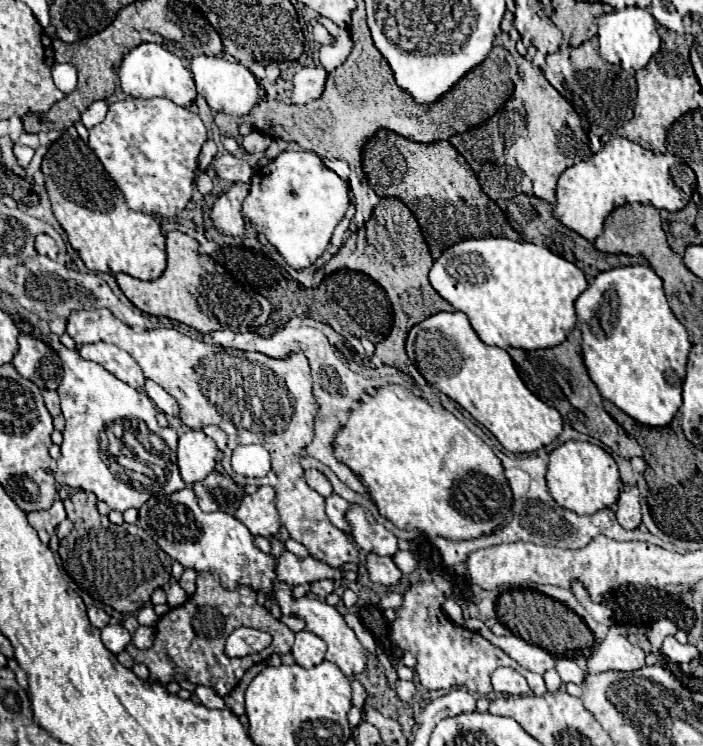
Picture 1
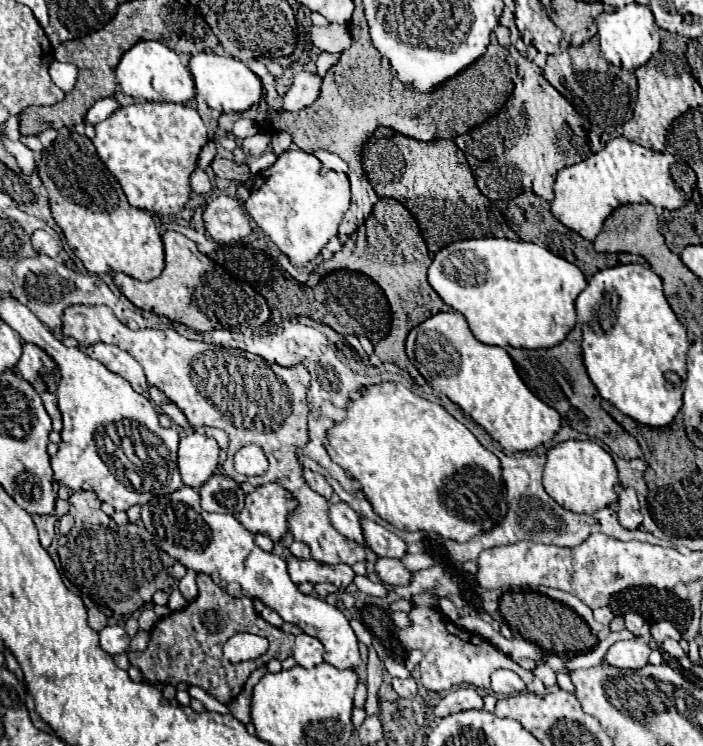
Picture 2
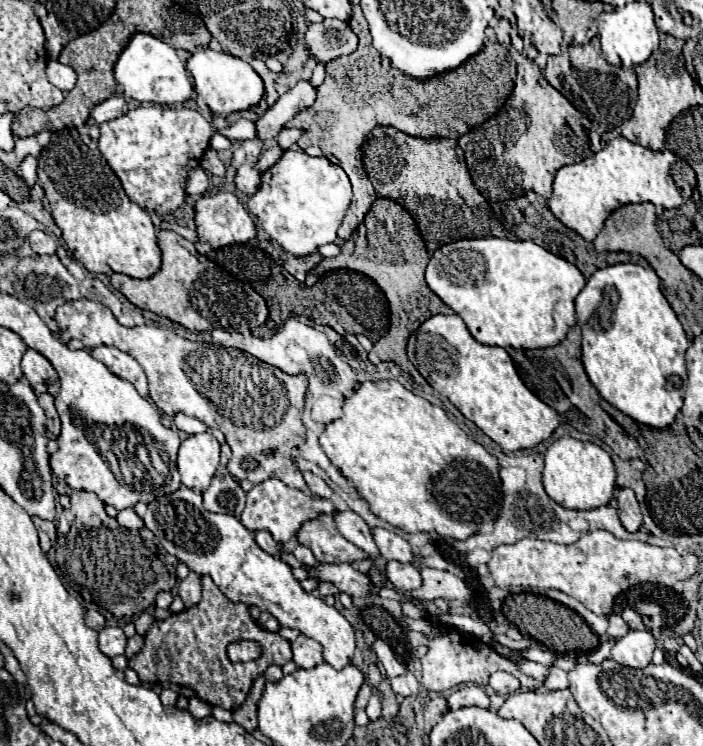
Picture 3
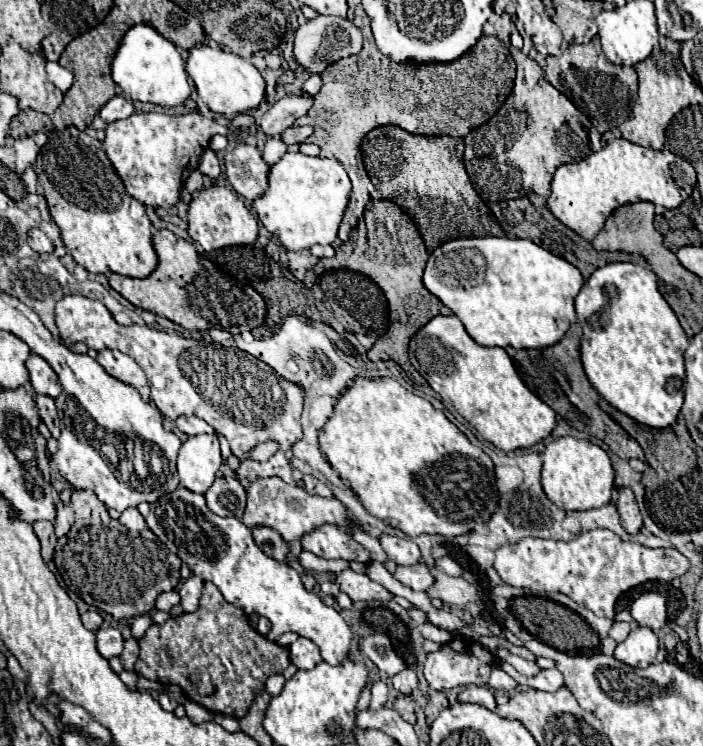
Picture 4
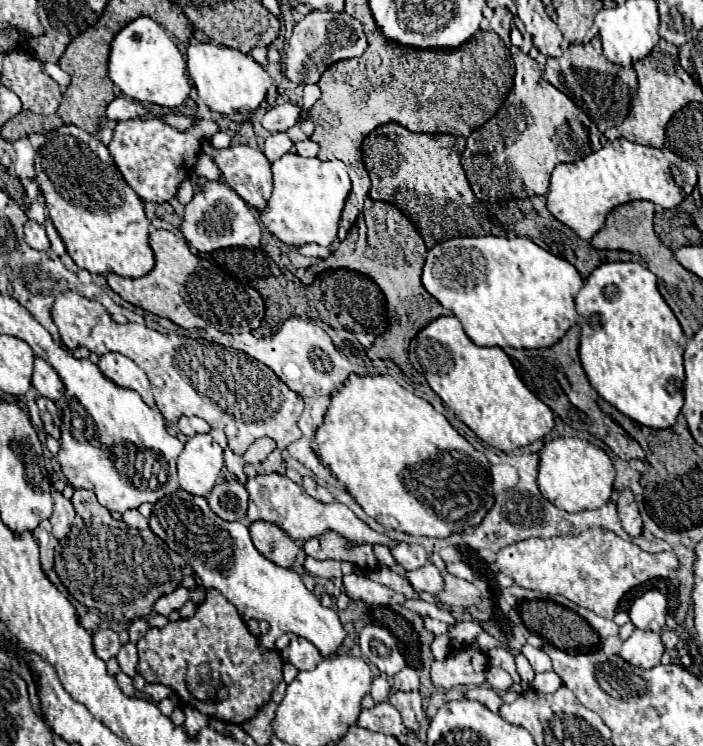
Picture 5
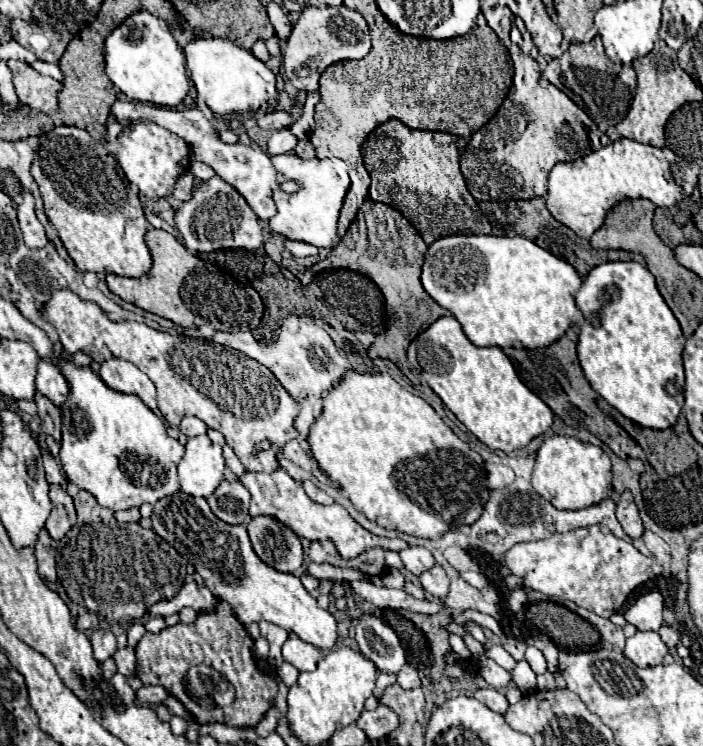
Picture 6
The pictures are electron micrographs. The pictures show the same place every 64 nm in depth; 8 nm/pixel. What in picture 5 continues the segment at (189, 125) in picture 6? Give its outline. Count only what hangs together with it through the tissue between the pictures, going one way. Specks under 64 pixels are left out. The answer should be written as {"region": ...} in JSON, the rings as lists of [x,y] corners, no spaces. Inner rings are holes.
{"region":[[[114,98],[108,108],[106,108],[106,118],[120,122],[120,120],[128,120],[128,118],[142,118],[146,116],[146,108],[140,102],[128,100],[128,98]],[[170,114],[170,116],[164,116],[162,118],[166,124],[170,124],[170,126],[174,126],[176,130],[188,130],[190,128],[190,124],[192,124],[192,120],[194,118],[190,118],[190,116],[176,116],[176,114]],[[206,142],[202,146],[202,154],[210,154],[214,158],[220,172],[226,178],[226,184],[232,186],[232,190],[236,190],[238,196],[242,196],[250,206],[254,206],[256,210],[266,206],[266,200],[270,198],[270,192],[272,192],[272,170],[270,170],[270,162],[266,160],[266,156],[262,154],[260,148],[250,148],[248,144],[238,144],[234,148],[218,150],[218,148],[210,146],[210,142]]]}

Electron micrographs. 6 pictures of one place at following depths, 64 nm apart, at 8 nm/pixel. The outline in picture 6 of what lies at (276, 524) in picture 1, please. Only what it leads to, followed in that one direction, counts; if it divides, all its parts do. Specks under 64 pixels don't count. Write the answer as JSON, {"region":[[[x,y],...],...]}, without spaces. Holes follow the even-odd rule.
{"region":[[[282,468],[272,472],[272,474],[254,474],[254,472],[246,472],[242,476],[242,484],[250,490],[252,500],[250,500],[250,516],[270,516],[280,520],[284,526],[288,526],[292,532],[296,532],[298,538],[306,538],[306,540],[334,540],[338,552],[342,558],[354,558],[360,552],[364,552],[366,548],[386,548],[386,550],[402,550],[406,548],[404,540],[398,538],[382,538],[376,536],[372,532],[368,532],[366,528],[362,528],[350,514],[346,508],[342,508],[340,504],[332,504],[332,506],[324,506],[318,504],[314,500],[310,500],[302,488],[300,482],[292,480]]]}

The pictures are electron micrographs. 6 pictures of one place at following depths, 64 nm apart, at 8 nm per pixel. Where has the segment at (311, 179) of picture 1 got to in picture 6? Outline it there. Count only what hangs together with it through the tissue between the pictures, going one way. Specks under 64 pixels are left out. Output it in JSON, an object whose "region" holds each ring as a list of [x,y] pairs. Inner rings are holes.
{"region":[[[296,154],[274,156],[272,164],[276,168],[278,184],[294,180],[300,184],[300,190],[294,194],[286,194],[284,190],[274,190],[276,216],[272,216],[272,220],[268,220],[270,230],[288,240],[308,242],[318,248],[332,248],[336,242],[336,222],[340,216],[340,208],[342,208],[344,196],[350,188],[348,166],[338,158],[302,160]]]}

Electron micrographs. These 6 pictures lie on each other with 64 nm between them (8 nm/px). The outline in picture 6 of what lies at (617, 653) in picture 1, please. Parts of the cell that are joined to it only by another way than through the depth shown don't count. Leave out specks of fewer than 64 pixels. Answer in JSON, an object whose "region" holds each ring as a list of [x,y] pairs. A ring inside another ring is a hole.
{"region":[[[636,632],[632,638],[626,640],[624,656],[632,660],[636,666],[658,666],[662,664],[662,658],[668,654],[666,644],[658,636],[658,632]]]}

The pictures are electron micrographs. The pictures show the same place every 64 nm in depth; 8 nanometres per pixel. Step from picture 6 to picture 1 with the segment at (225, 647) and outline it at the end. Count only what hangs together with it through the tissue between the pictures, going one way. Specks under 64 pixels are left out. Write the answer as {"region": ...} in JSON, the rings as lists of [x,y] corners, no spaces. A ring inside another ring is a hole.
{"region":[[[200,572],[196,578],[196,592],[182,606],[176,606],[168,610],[162,618],[158,618],[154,646],[148,652],[140,652],[134,644],[128,644],[126,652],[136,662],[146,662],[150,666],[152,678],[160,684],[168,684],[172,680],[190,680],[202,686],[212,686],[218,696],[226,696],[252,664],[266,660],[270,654],[290,652],[292,640],[294,632],[282,620],[276,620],[264,606],[258,604],[256,590],[248,586],[226,590],[210,572]],[[238,626],[264,630],[272,636],[274,642],[262,652],[232,660],[224,654],[224,644],[232,630],[236,630]]]}

